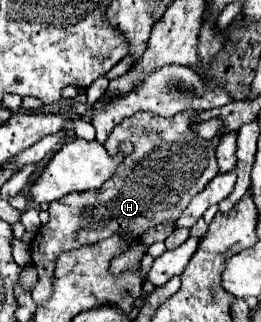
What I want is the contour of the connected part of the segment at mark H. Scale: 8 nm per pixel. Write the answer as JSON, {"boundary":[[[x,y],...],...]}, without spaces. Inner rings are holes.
{"boundary":[[[188,109],[188,111],[178,113],[174,117],[168,117],[168,119],[160,117],[160,115],[146,113],[146,111],[130,115],[128,119],[124,119],[124,123],[120,123],[112,129],[112,135],[104,143],[104,147],[110,155],[120,153],[120,143],[122,141],[130,141],[134,145],[132,153],[126,155],[122,165],[114,171],[112,179],[108,179],[100,189],[84,191],[84,193],[72,193],[72,195],[66,195],[64,199],[58,199],[56,203],[50,203],[50,209],[48,209],[50,221],[40,227],[34,241],[30,243],[32,263],[38,271],[38,283],[32,289],[32,299],[38,305],[46,303],[48,297],[52,295],[54,265],[56,265],[56,259],[58,259],[60,253],[72,251],[72,249],[78,249],[78,247],[84,247],[84,245],[94,245],[94,243],[104,241],[112,235],[118,235],[122,239],[138,239],[150,227],[156,227],[164,221],[176,223],[176,219],[188,207],[190,199],[196,193],[200,193],[212,177],[218,175],[216,149],[212,147],[212,143],[206,141],[206,139],[192,139],[192,135],[194,135],[192,127],[198,123],[198,113],[200,111],[196,111],[196,109]]]}

